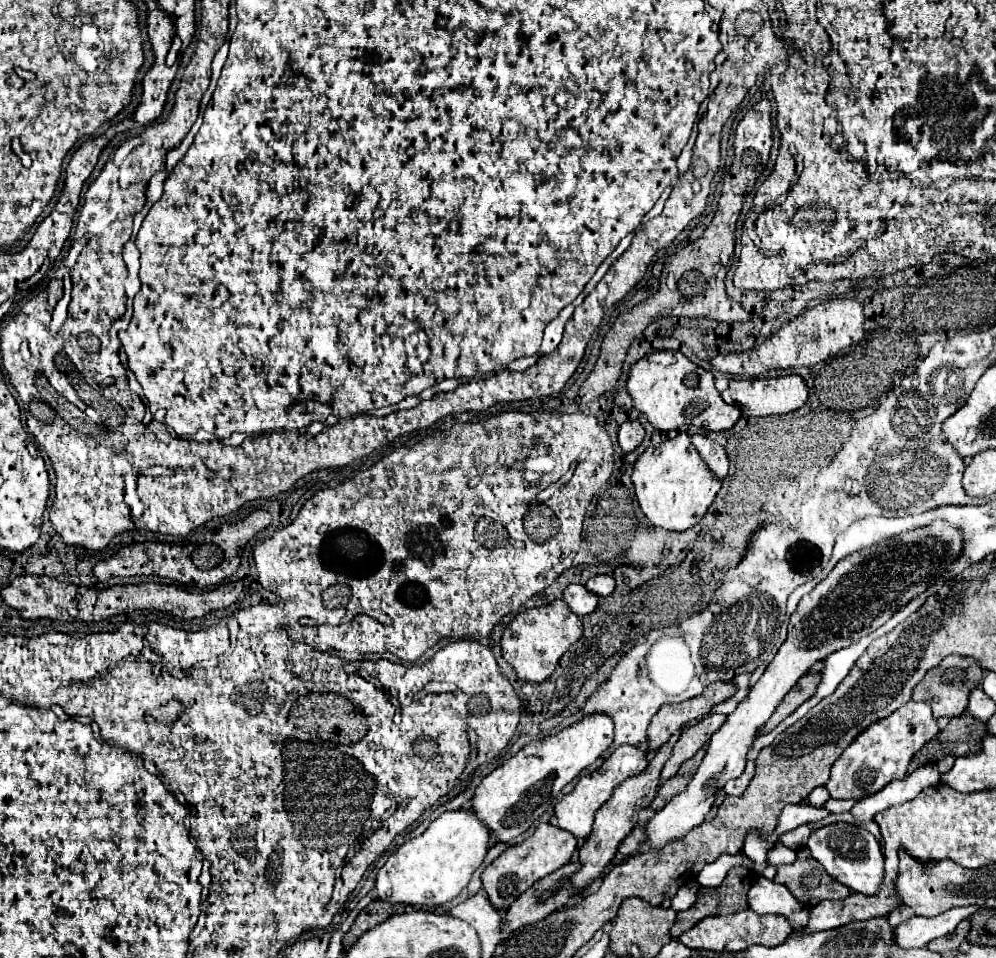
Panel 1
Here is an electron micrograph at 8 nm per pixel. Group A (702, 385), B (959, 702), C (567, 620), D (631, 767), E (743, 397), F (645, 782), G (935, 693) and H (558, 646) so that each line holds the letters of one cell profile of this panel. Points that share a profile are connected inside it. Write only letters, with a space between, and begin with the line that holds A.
A
B G
C H
D
E
F

